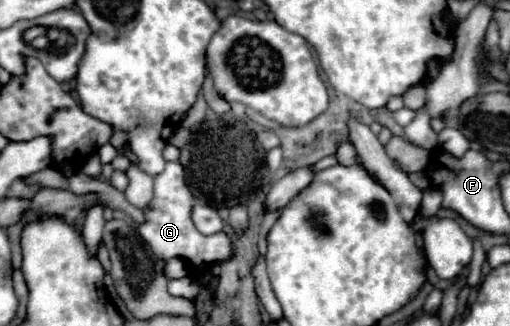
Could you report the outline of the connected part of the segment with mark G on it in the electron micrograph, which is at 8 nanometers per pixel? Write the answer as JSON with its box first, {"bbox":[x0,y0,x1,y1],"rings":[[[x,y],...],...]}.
{"bbox":[138,163,230,271],"rings":[[[166,163],[166,169],[156,175],[154,179],[154,199],[146,213],[146,223],[138,227],[142,239],[158,253],[158,257],[180,257],[184,259],[192,271],[204,271],[210,265],[230,257],[230,239],[224,233],[214,233],[214,235],[202,235],[190,221],[190,209],[192,209],[192,193],[184,183],[184,173],[182,165],[176,163]]]}

